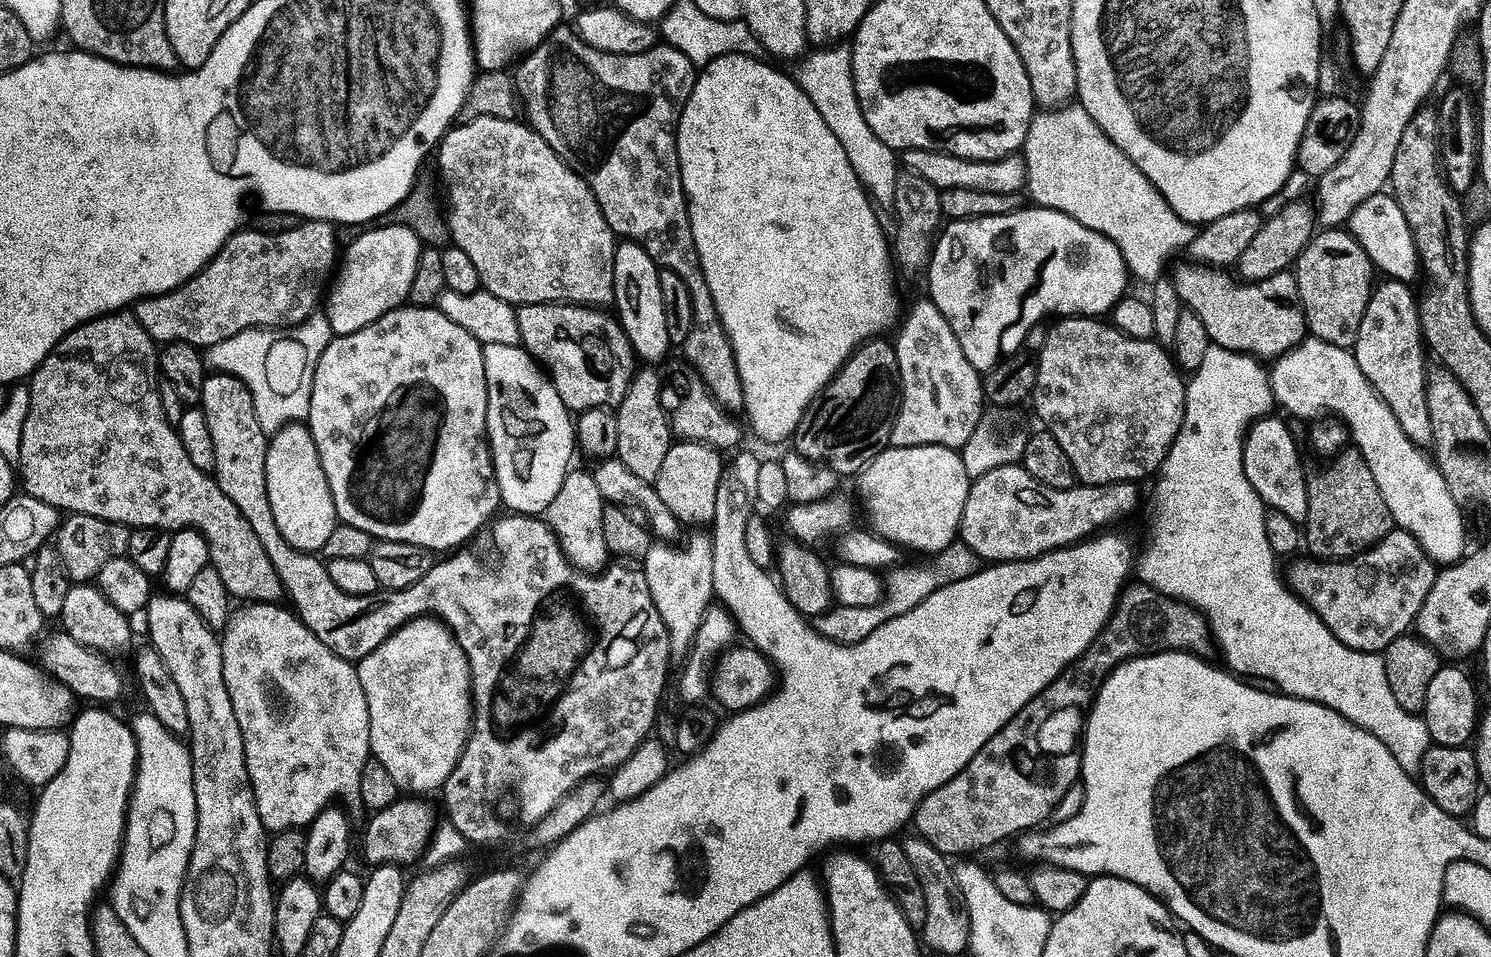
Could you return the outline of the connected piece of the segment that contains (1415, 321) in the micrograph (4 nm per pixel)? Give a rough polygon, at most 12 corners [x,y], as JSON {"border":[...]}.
{"border":[[1375,285],[1354,353],[1414,444],[1433,440],[1418,296]]}

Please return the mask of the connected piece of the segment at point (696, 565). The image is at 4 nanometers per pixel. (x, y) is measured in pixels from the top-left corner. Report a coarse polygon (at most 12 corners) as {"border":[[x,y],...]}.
{"border":[[711,537],[655,543],[642,571],[670,632],[691,655],[716,596]]}

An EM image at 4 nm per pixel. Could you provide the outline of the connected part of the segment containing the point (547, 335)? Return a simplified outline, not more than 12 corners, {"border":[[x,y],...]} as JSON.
{"border":[[526,304],[520,344],[569,412],[619,409],[638,357],[615,315]]}

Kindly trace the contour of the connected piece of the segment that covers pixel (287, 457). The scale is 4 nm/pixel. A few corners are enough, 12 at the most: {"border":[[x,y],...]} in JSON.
{"border":[[307,423],[271,437],[274,522],[299,552],[323,553],[338,523]]}

